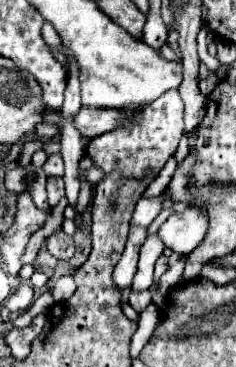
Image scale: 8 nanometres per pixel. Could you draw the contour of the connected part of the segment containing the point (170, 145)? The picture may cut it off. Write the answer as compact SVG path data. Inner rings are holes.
M166 92L160 98L156 98L152 104L142 108L124 108L124 112L136 110L136 124L124 124L124 128L116 128L112 132L106 132L102 136L96 136L90 140L86 154L94 160L96 166L104 170L104 174L112 170L120 170L124 176L140 178L146 172L162 170L168 156L172 156L178 148L178 142L184 134L184 122L182 112L184 104L178 96L178 92Z

